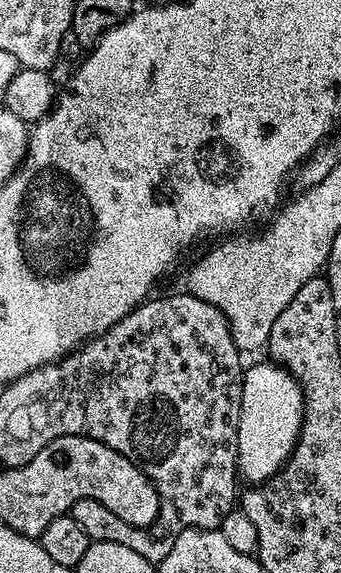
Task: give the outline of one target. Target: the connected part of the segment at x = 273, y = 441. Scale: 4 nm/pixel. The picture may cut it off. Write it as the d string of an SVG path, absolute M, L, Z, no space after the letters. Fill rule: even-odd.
M264 359L260 365L246 366L241 391L239 416L239 467L238 476L247 483L268 481L295 449L303 426L303 392L299 381L282 365Z

